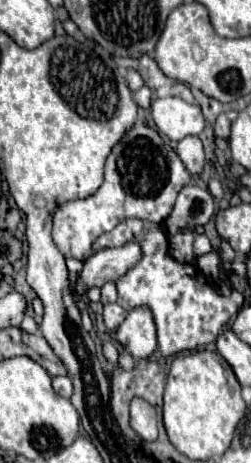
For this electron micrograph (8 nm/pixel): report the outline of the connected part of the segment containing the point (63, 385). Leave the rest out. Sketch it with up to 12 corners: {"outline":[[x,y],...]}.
{"outline":[[66,375],[52,377],[58,395],[70,397],[72,381]]}

